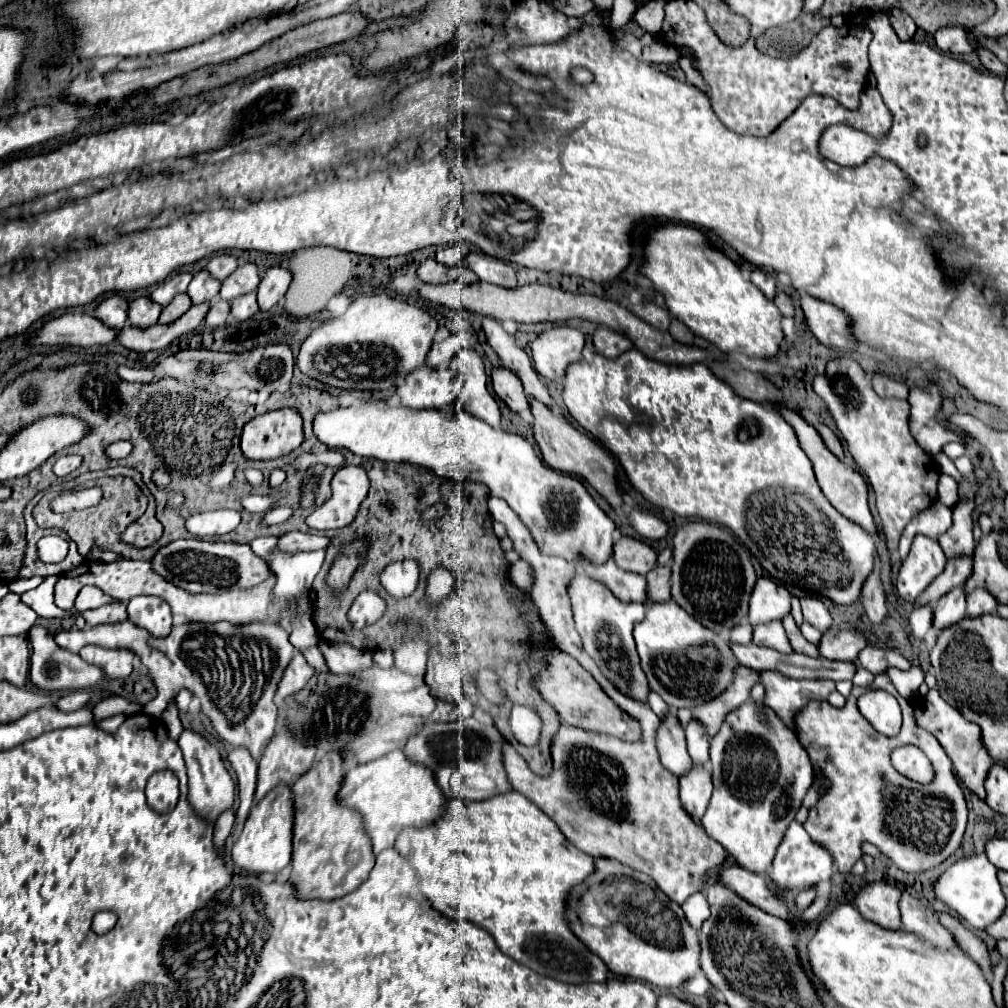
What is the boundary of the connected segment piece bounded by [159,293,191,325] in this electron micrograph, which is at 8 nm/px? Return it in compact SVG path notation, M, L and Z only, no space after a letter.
M181 293L181 295L177 295L167 307L163 307L163 311L161 311L161 315L159 315L159 323L173 323L173 321L177 321L187 309L191 307L191 299L189 299L189 295L187 293Z

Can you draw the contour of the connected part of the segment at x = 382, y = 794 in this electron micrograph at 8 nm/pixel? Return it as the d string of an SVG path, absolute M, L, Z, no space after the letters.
M397 749L375 761L345 771L337 801L339 805L349 807L361 815L363 829L373 845L373 853L379 855L383 849L393 847L395 837L403 827L423 827L439 819L447 799L437 787L433 773L421 765L411 763L405 759L403 751Z

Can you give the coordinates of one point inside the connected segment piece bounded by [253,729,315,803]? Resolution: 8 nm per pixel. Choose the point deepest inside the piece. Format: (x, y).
(283, 760)

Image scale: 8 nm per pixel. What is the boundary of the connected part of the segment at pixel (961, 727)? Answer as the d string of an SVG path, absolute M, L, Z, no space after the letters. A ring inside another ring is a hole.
M929 689L929 693L925 697L921 697L915 703L915 721L919 727L927 729L945 749L947 757L953 761L953 767L957 769L959 779L971 789L975 791L981 799L985 799L985 789L983 789L983 781L987 777L987 771L993 763L993 759L987 755L987 751L983 751L983 745L979 743L979 727L967 719L963 719L963 715L959 715L959 711L955 711L941 695L937 689ZM977 753L983 753L977 757Z

